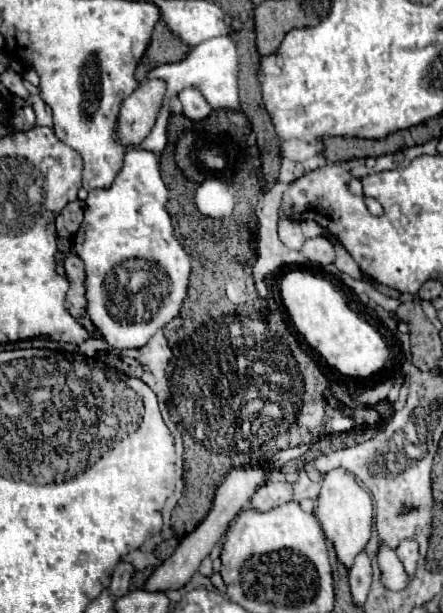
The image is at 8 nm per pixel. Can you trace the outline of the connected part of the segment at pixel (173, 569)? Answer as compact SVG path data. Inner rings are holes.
M233 468L225 482L217 488L217 494L215 494L215 500L213 500L213 506L209 510L209 514L205 516L205 520L189 534L185 534L185 538L181 540L179 548L151 574L151 578L147 580L145 584L145 590L149 592L165 592L165 590L175 590L175 588L183 588L189 578L197 572L201 560L205 556L209 556L209 552L213 550L213 546L219 542L219 538L223 536L223 532L227 530L229 526L229 520L233 520L241 508L247 506L247 502L251 500L255 488L269 476L269 472L261 472L257 468L251 468L251 470L245 470L245 468Z

